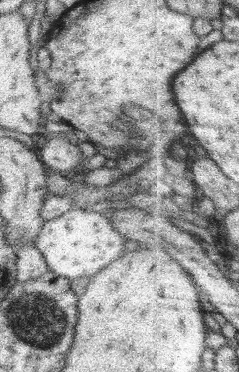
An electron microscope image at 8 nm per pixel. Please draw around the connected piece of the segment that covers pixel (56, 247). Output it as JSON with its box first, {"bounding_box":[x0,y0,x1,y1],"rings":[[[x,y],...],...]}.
{"bounding_box":[33,205,124,280],"rings":[[[82,205],[45,221],[33,245],[42,253],[49,270],[68,280],[94,276],[124,252],[124,238],[112,228],[108,218],[98,212],[87,211]]]}

